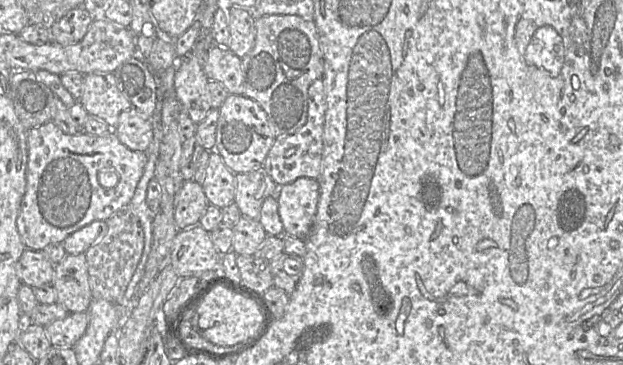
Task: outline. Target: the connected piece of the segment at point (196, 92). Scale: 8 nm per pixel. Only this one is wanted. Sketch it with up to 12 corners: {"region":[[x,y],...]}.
{"region":[[192,52],[176,56],[174,92],[195,123],[209,110],[209,79]]}

